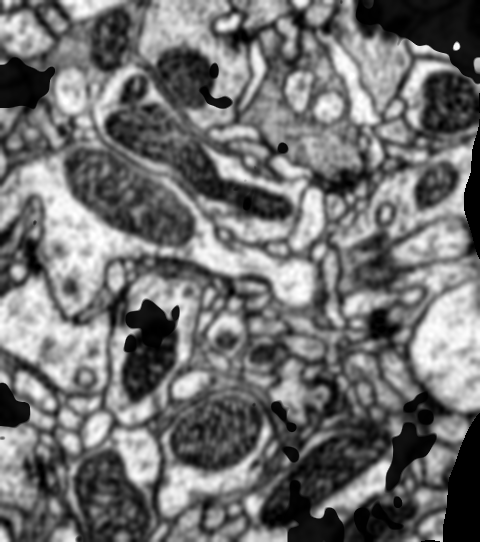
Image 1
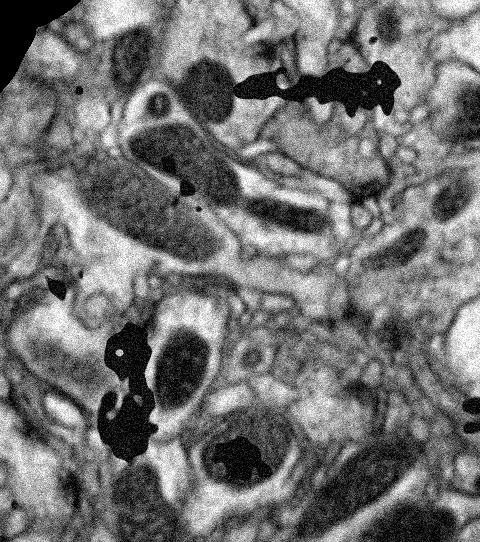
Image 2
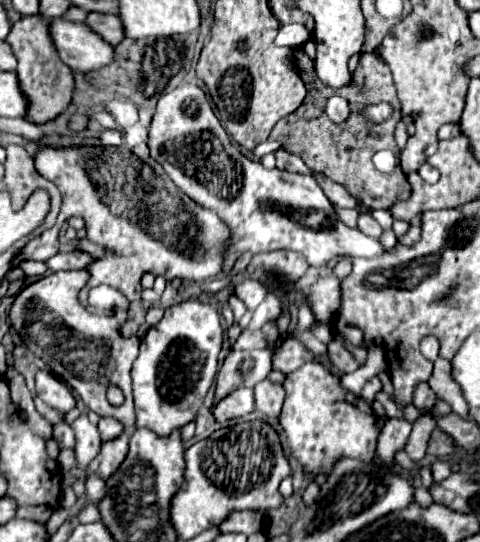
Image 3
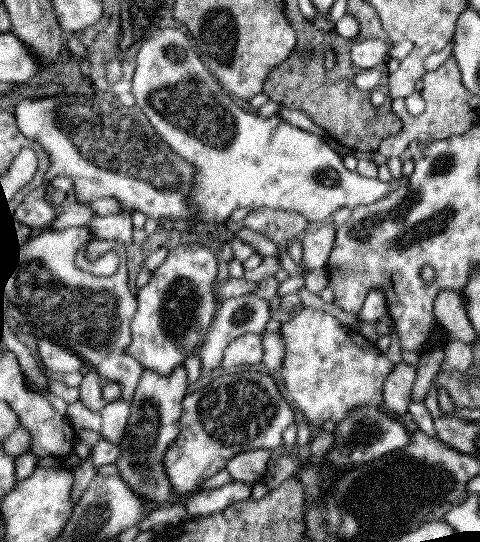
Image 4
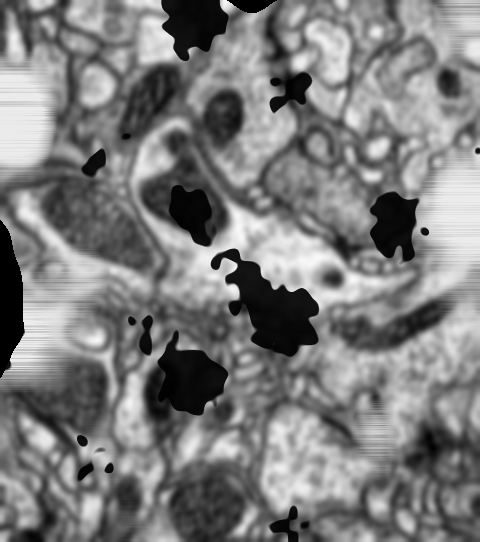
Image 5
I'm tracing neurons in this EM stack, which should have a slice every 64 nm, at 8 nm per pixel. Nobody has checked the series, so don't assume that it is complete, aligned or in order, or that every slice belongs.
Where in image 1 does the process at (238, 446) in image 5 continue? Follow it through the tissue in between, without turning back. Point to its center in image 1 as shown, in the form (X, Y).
(189, 384)

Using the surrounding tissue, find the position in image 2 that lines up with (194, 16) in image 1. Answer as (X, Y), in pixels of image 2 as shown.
(213, 32)

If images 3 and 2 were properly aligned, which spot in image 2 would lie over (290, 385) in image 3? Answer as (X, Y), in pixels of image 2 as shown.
(293, 380)

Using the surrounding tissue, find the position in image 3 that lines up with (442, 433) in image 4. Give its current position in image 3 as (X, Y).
(434, 494)

